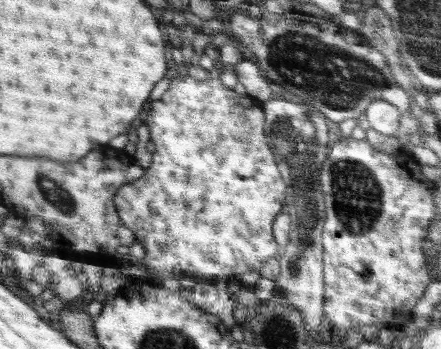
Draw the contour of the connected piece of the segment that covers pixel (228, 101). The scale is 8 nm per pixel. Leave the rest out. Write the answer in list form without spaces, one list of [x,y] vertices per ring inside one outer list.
[[[187,78],[185,82],[172,82],[170,88],[162,94],[162,98],[152,102],[150,116],[143,122],[148,126],[149,131],[152,131],[150,141],[156,147],[156,152],[152,154],[152,164],[148,170],[144,170],[144,175],[140,179],[118,189],[113,198],[119,219],[126,228],[132,229],[137,243],[141,244],[146,251],[144,264],[150,278],[182,278],[192,274],[198,278],[224,276],[225,280],[230,274],[241,276],[245,272],[260,270],[269,258],[277,257],[278,246],[273,235],[273,220],[283,212],[286,186],[274,162],[272,150],[268,147],[268,140],[264,136],[266,112],[267,108],[262,102],[246,95],[241,89],[228,89],[220,79],[216,78],[204,82],[194,82],[192,78]]]

